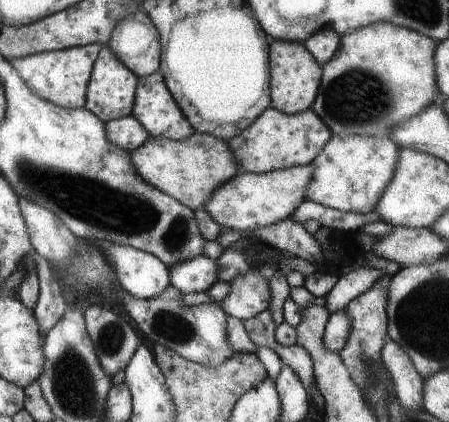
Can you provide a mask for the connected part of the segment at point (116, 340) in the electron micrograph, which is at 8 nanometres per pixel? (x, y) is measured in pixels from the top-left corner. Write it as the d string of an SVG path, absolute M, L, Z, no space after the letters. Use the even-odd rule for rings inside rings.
M90 305L84 316L101 367L112 378L129 365L129 360L141 345L141 339L133 325L115 309Z

